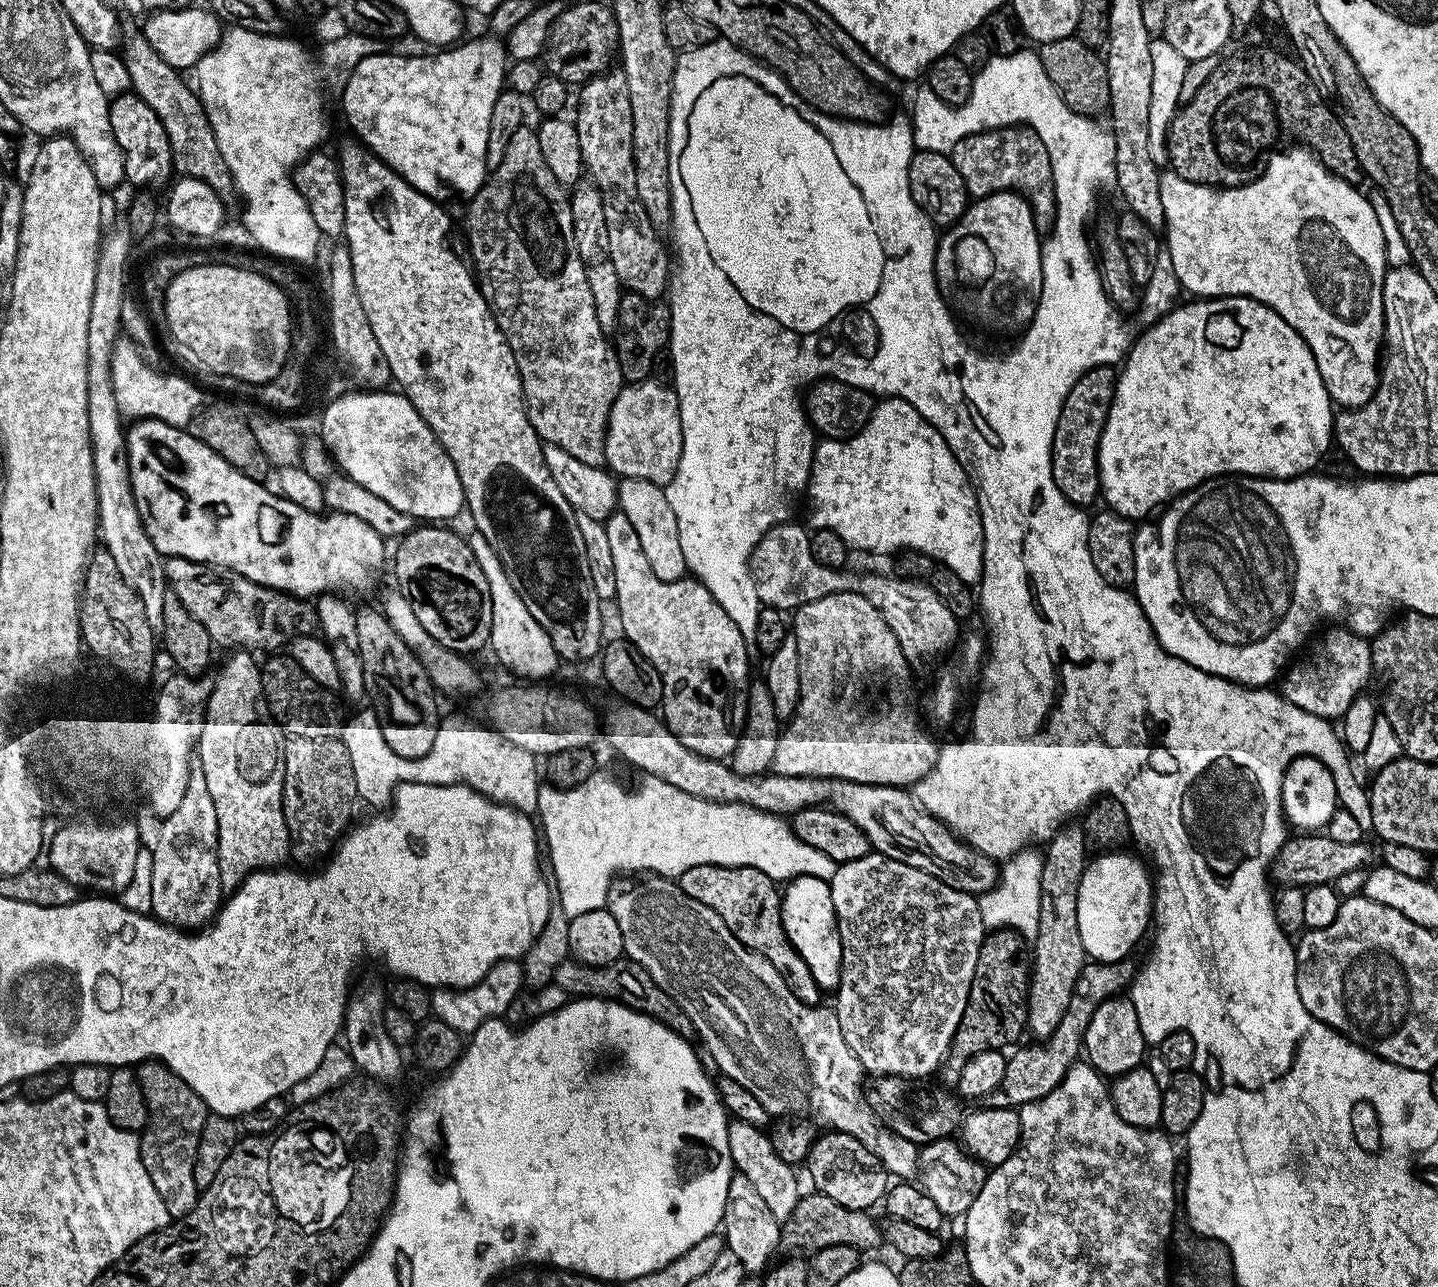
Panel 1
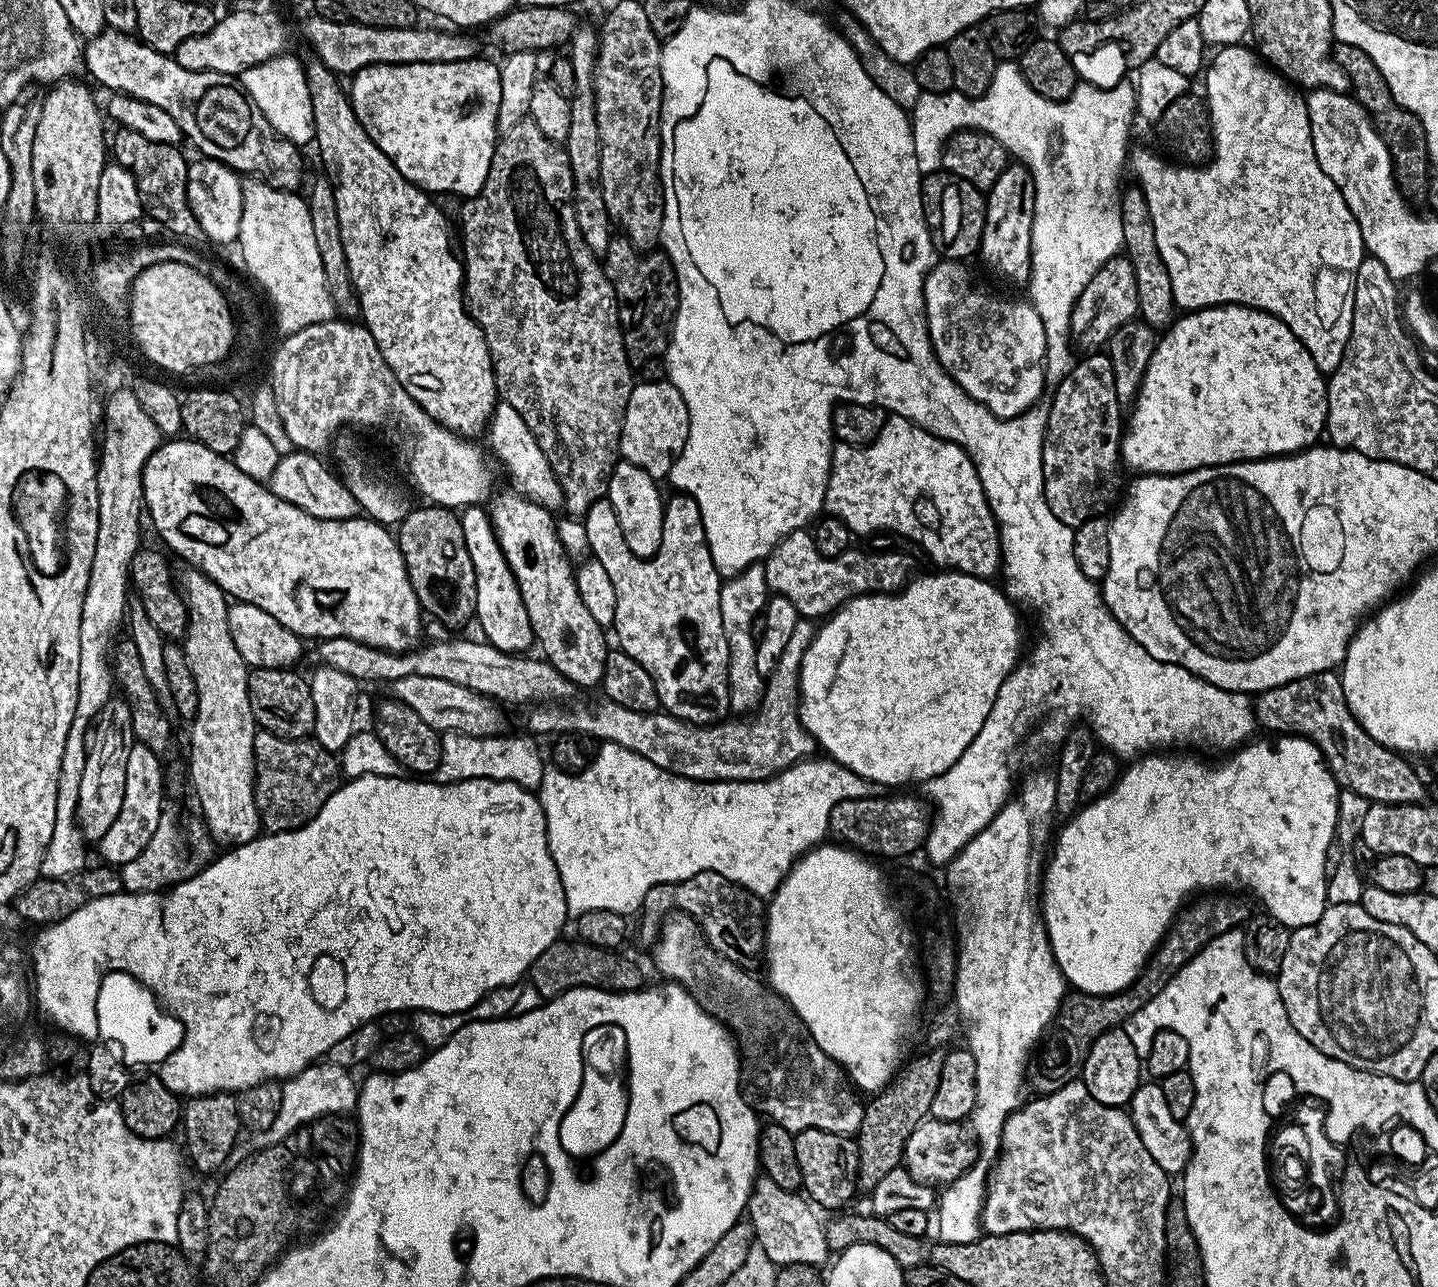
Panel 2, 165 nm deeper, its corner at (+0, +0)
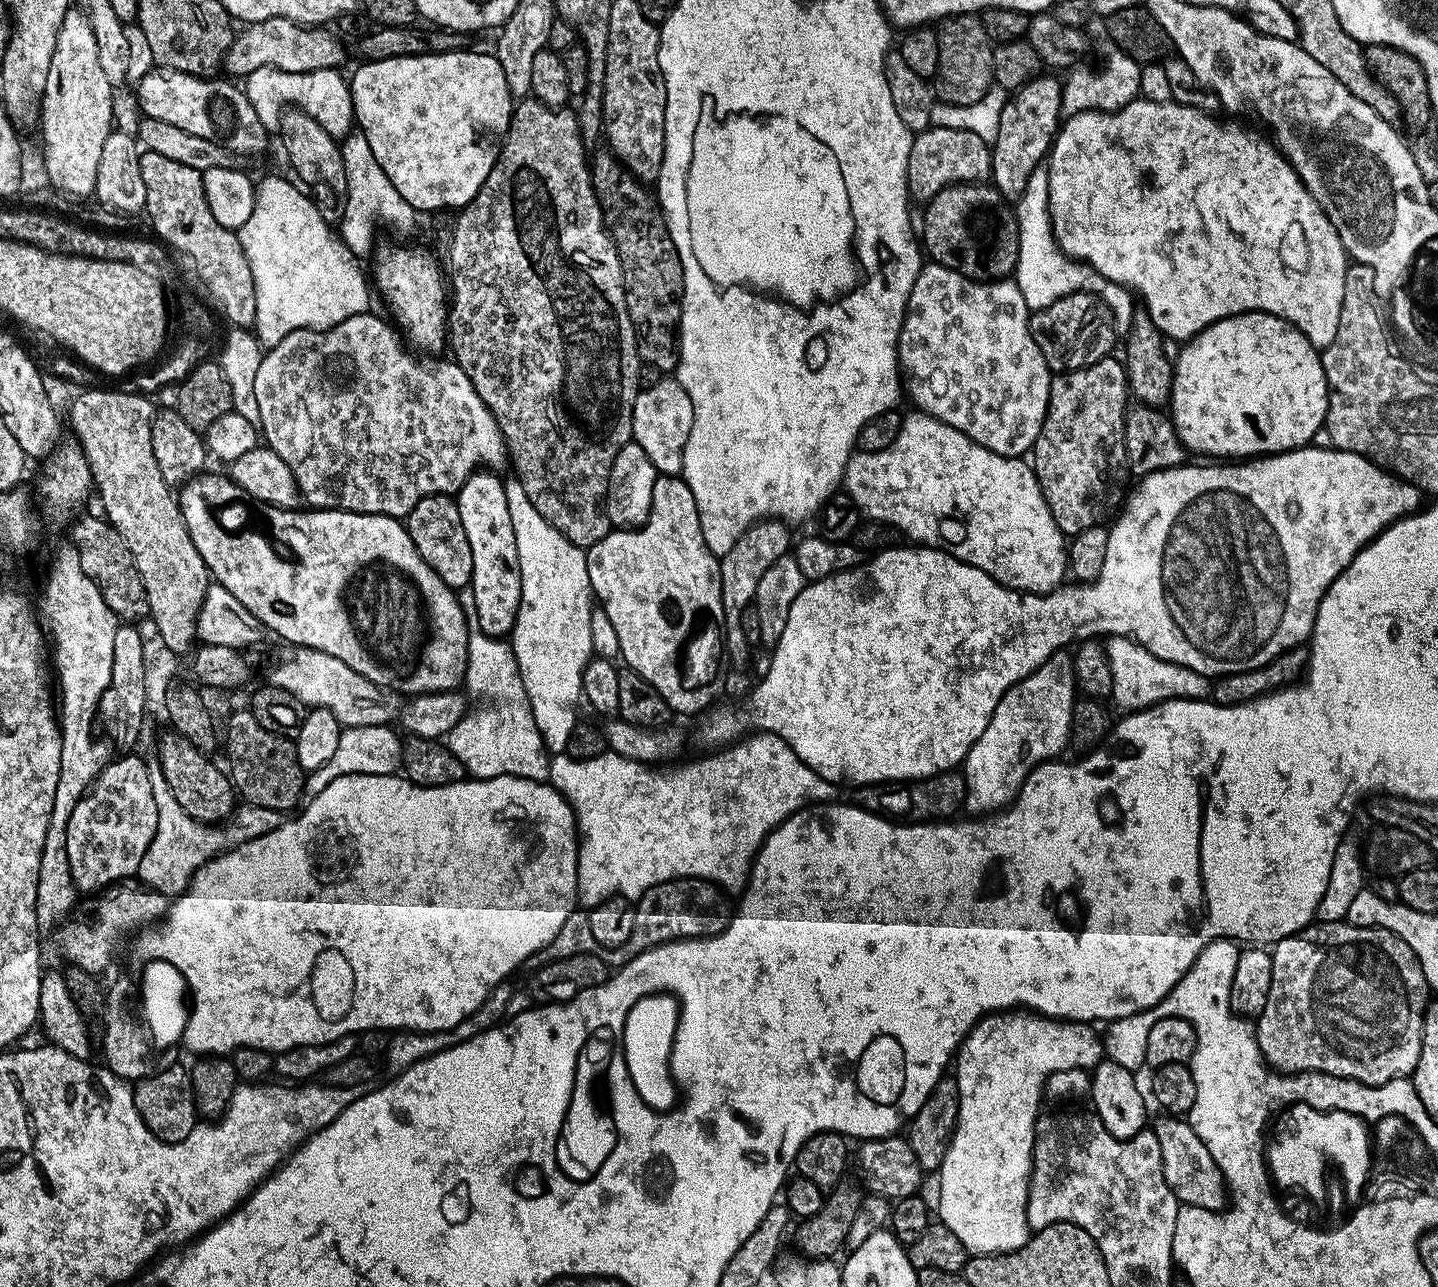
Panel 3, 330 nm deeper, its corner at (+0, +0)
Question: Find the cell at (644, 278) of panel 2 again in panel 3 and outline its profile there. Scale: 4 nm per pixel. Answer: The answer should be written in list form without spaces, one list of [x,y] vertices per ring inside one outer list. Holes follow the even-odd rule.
[[[603,151],[590,156],[592,185],[600,199],[604,225],[618,250],[624,275],[626,310],[636,331],[636,353],[643,363],[658,366],[662,374],[672,374],[680,361],[678,329],[680,307],[684,301],[680,255],[668,233],[659,199],[650,191],[649,185],[624,167],[612,151]]]

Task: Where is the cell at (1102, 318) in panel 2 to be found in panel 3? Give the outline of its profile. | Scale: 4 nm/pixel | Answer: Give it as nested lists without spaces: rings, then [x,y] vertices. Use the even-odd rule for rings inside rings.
[[[1082,292],[1032,312],[1030,323],[1032,337],[1034,342],[1038,342],[1038,350],[1042,350],[1042,358],[1046,358],[1048,367],[1056,374],[1098,362],[1113,351],[1112,347],[1118,341],[1111,310],[1090,293]]]

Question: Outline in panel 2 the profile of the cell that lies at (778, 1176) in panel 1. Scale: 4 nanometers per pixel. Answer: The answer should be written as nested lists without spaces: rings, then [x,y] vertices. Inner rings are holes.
[[[764,1174],[752,1185],[746,1216],[756,1232],[755,1243],[762,1250],[766,1250],[770,1262],[774,1262],[777,1266],[785,1264],[824,1266],[829,1263],[830,1249],[826,1242],[824,1224],[816,1217],[815,1211],[817,1212],[817,1209],[799,1191],[784,1190]]]

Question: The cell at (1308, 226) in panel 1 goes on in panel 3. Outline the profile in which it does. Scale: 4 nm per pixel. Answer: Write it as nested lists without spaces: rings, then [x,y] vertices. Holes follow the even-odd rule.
[[[1137,98],[1117,112],[1084,112],[1067,117],[1061,123],[1046,157],[1050,182],[1048,209],[1054,238],[1065,256],[1088,264],[1098,274],[1135,293],[1143,311],[1148,313],[1160,335],[1169,341],[1187,342],[1206,326],[1222,318],[1243,312],[1265,312],[1290,322],[1298,330],[1302,330],[1302,334],[1306,334],[1308,341],[1317,350],[1323,350],[1330,346],[1330,342],[1334,342],[1338,334],[1338,318],[1342,314],[1346,274],[1350,267],[1350,257],[1342,246],[1342,238],[1338,238],[1338,230],[1334,230],[1328,213],[1312,197],[1310,190],[1306,190],[1300,175],[1267,135],[1259,136],[1240,124],[1215,120],[1212,115],[1211,111],[1203,108],[1191,108],[1177,103],[1169,107],[1168,104]]]

